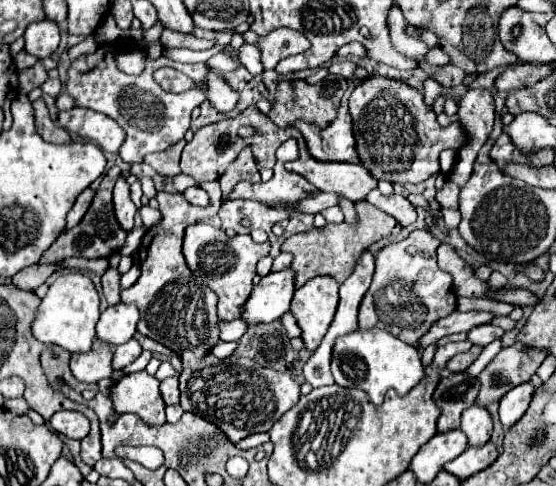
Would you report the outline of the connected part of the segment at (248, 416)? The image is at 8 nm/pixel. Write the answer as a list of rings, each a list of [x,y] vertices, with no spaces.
[[[217,180],[208,184],[209,189],[212,185],[212,191],[209,190],[210,204],[203,208],[191,205],[181,193],[161,191],[157,195],[161,221],[145,233],[139,249],[141,277],[133,287],[121,291],[121,301],[137,305],[141,311],[137,325],[141,335],[163,343],[181,357],[183,371],[179,375],[179,391],[183,411],[207,417],[207,421],[223,429],[233,443],[239,443],[253,433],[269,431],[271,425],[299,401],[299,383],[293,377],[261,367],[251,359],[217,359],[211,355],[213,345],[219,341],[221,319],[217,315],[217,297],[211,289],[207,289],[207,285],[203,285],[203,281],[193,277],[181,253],[185,229],[219,212],[222,197],[220,184]]]

